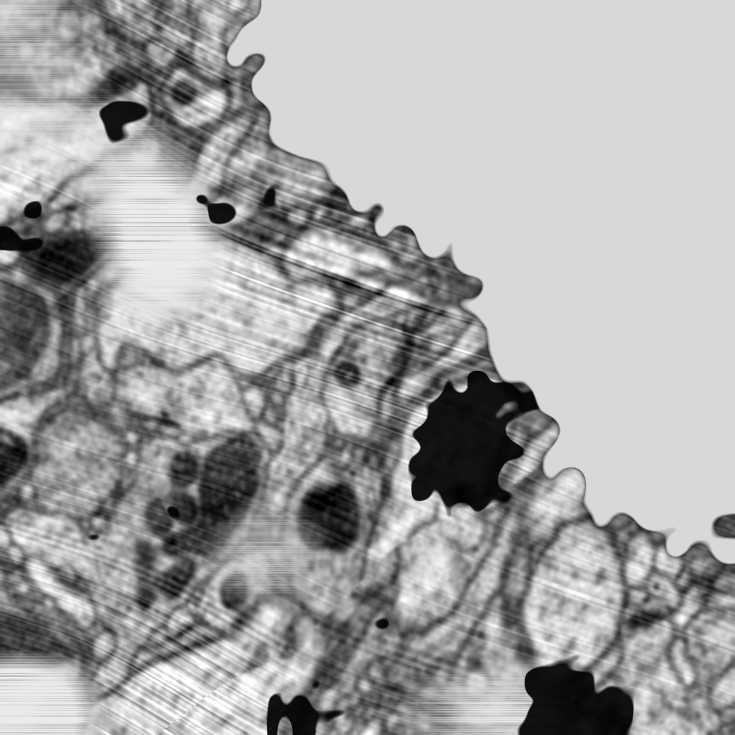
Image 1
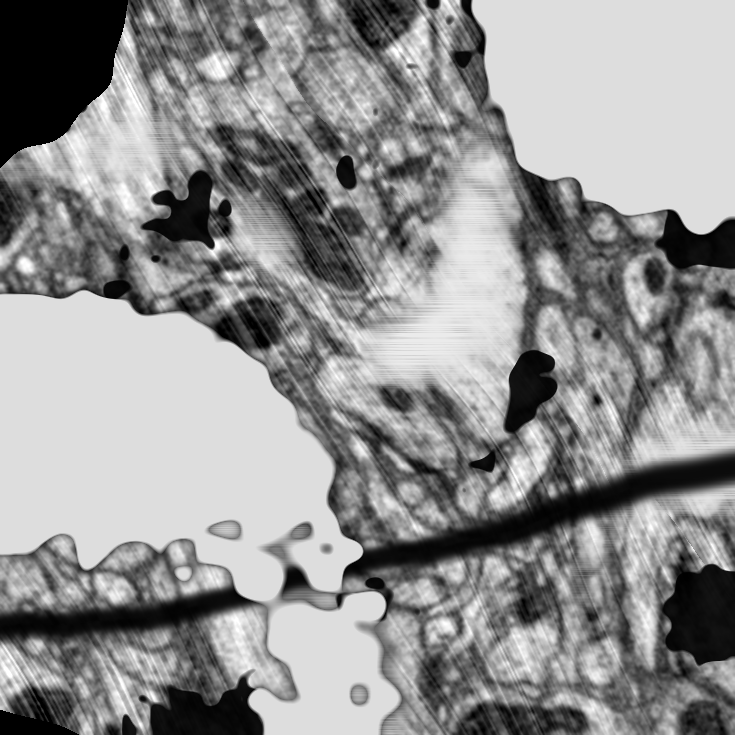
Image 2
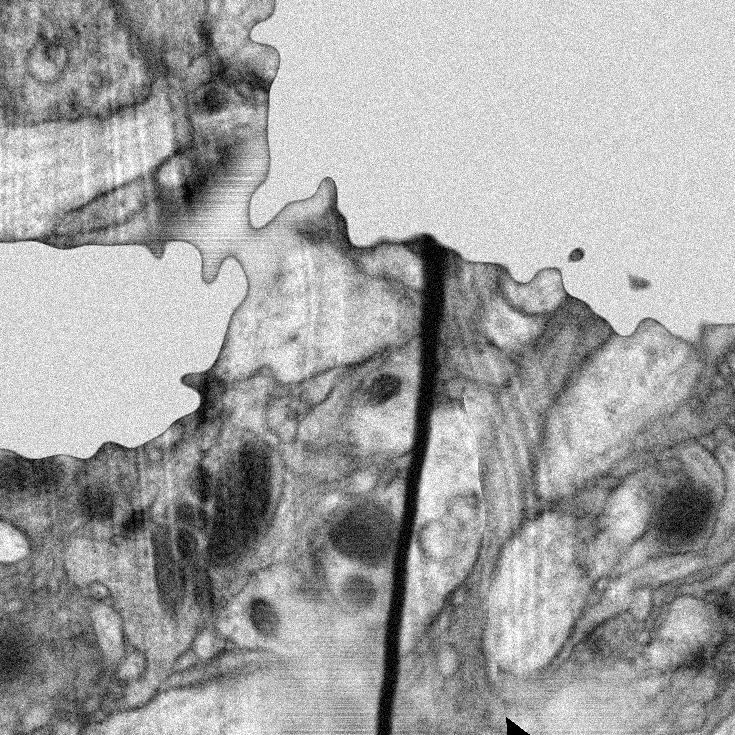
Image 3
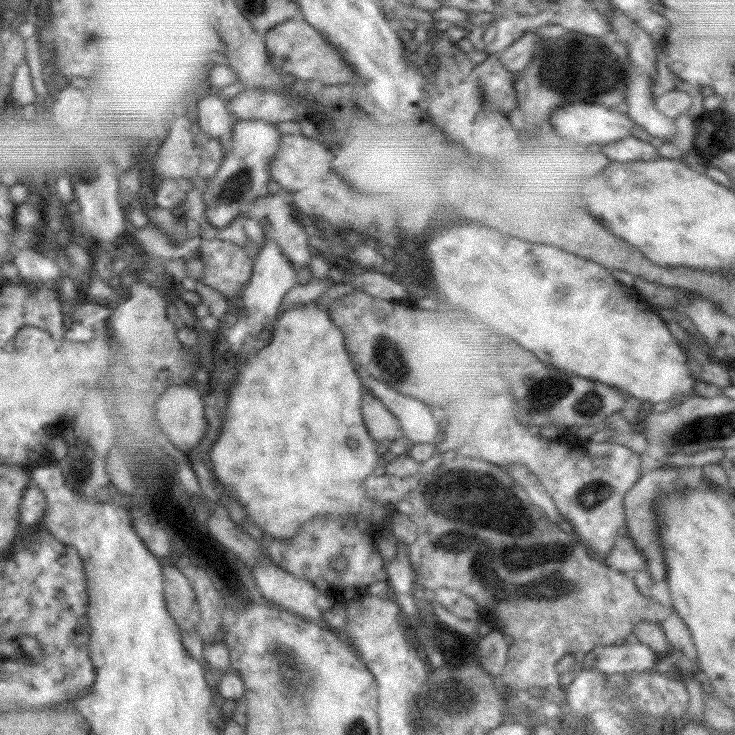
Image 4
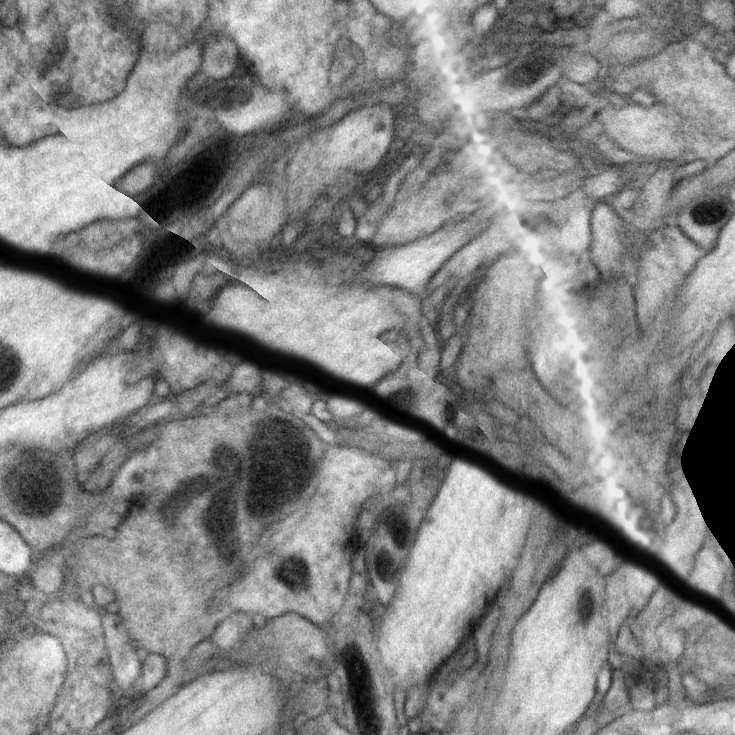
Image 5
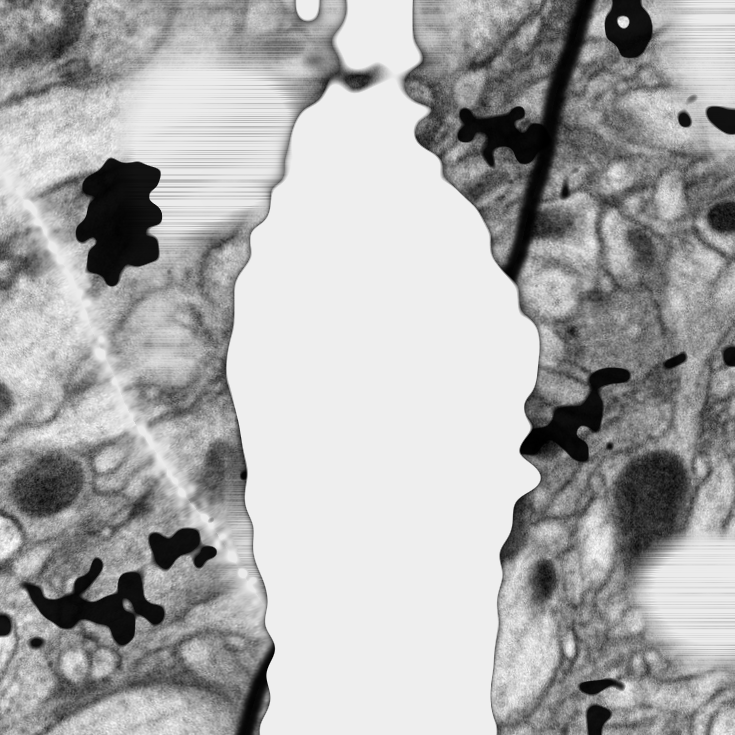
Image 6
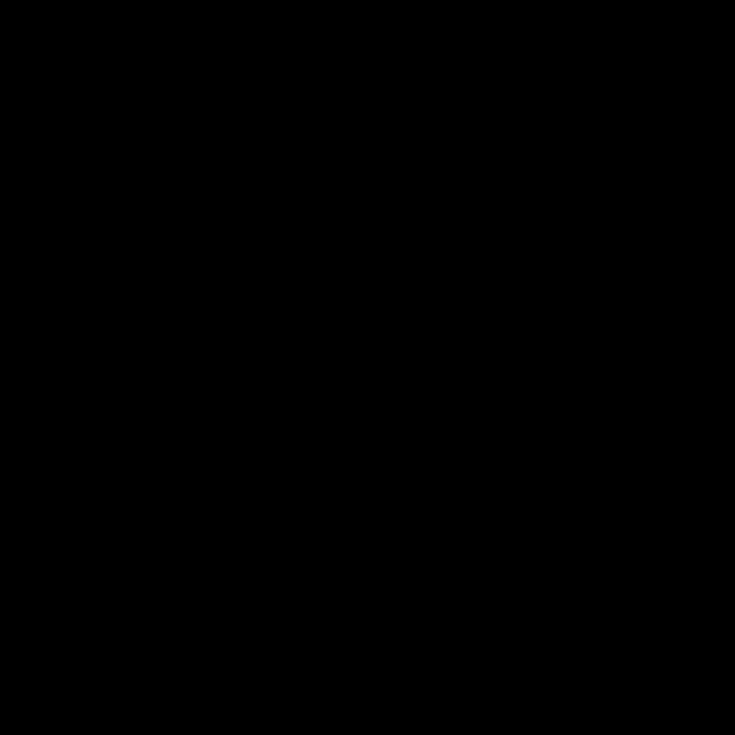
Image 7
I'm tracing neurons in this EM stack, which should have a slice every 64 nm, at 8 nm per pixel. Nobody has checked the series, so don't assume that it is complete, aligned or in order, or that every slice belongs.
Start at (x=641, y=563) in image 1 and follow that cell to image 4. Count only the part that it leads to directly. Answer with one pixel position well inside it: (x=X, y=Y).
(x=631, y=148)

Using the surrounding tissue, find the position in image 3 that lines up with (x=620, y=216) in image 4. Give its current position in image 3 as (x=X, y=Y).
(x=522, y=552)

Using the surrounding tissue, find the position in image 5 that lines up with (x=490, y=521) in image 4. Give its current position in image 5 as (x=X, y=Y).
(x=261, y=484)

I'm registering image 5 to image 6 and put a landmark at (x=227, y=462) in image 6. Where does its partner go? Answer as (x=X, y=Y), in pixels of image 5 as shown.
(x=231, y=467)

